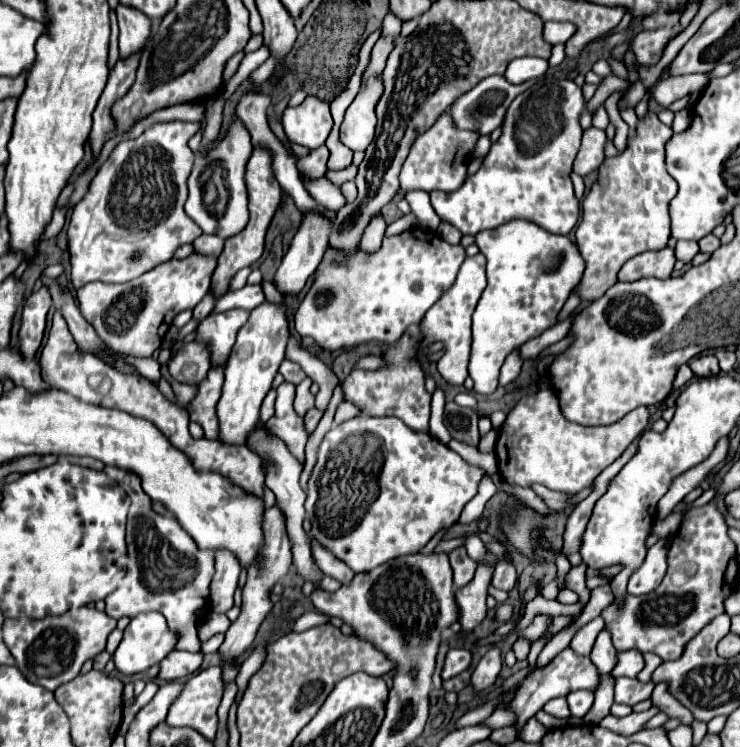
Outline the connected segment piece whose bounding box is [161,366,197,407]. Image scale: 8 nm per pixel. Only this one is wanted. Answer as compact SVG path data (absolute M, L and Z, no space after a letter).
M166 366L161 367L161 374L162 377L171 384L177 403L183 407L187 407L197 393L197 386L180 383L174 380L170 376Z

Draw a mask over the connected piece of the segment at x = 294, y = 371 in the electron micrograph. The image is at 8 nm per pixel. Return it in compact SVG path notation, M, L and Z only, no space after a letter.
M284 359L282 365L280 365L280 373L284 375L284 379L288 383L294 383L294 385L300 385L304 379L306 379L306 373L302 371L302 367L290 359Z

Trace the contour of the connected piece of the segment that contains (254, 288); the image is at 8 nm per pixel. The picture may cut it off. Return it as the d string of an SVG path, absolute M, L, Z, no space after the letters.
M246 285L242 289L236 291L228 291L224 297L218 299L214 313L220 311L228 311L228 309L244 309L244 311L252 311L256 305L260 305L264 301L264 293L260 285Z

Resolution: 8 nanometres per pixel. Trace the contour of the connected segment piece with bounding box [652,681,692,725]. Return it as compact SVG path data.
M662 681L662 683L656 685L656 695L652 695L652 701L668 717L680 717L684 725L690 725L692 723L692 713L688 713L688 709L684 705L680 705L680 701L676 701L676 697L672 697L668 693L668 683Z

